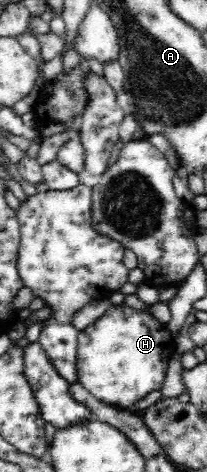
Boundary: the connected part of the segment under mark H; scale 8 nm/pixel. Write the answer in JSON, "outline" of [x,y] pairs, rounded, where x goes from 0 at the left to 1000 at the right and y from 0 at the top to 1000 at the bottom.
{"outline":[[[609,642],[541,646],[454,686],[377,703],[372,780],[382,811],[473,850],[580,869],[643,873],[657,856],[696,847],[744,826],[773,826],[812,771],[831,758],[845,718],[807,689],[768,682],[720,657],[657,655]]]}

